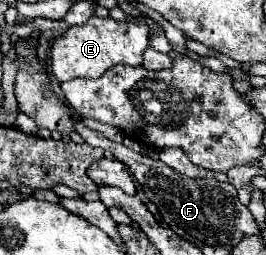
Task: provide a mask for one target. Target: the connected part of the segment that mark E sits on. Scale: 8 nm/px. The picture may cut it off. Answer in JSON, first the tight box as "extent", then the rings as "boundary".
{"extent":[51,16,149,82],"boundary":[[[91,16],[85,24],[71,26],[63,36],[51,44],[51,70],[59,82],[73,78],[99,78],[105,70],[117,64],[141,66],[143,52],[149,46],[149,28],[129,20],[117,22],[113,18]]]}

